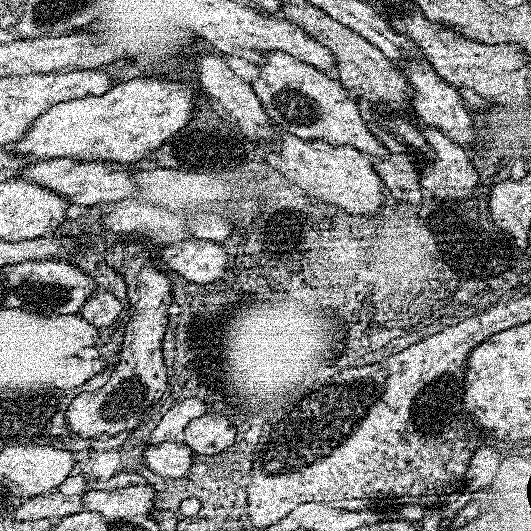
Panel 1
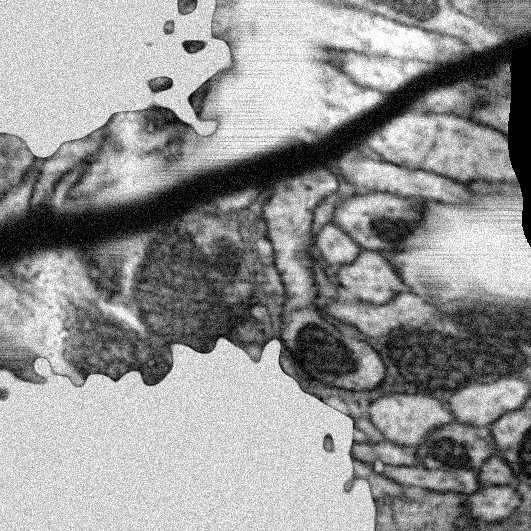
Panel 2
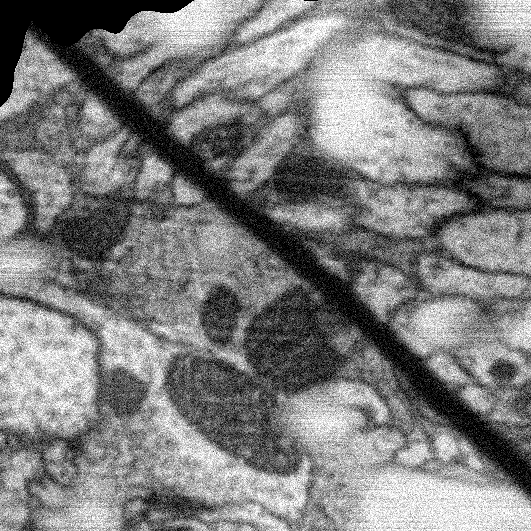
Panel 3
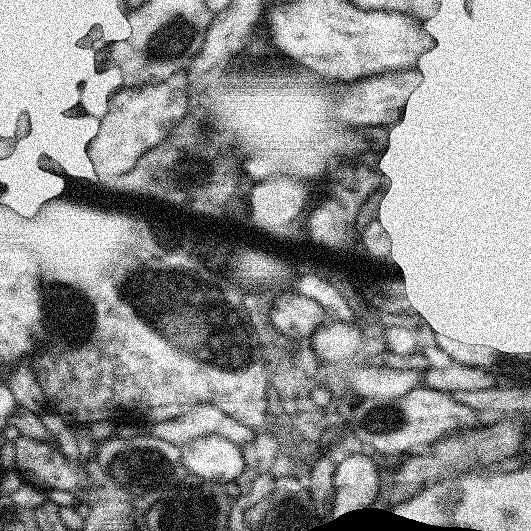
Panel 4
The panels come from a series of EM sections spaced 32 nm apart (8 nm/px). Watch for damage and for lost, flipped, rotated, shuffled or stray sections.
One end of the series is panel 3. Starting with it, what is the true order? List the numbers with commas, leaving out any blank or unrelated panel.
3, 2, 4, 1

